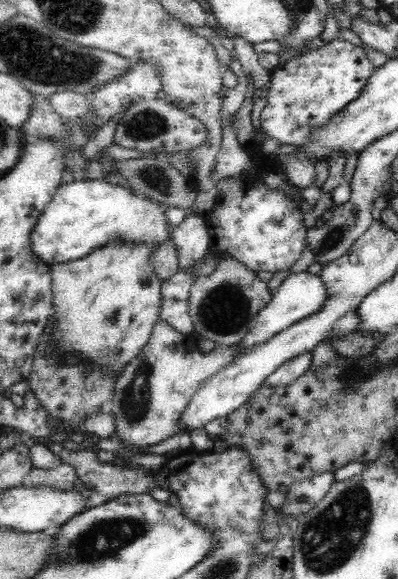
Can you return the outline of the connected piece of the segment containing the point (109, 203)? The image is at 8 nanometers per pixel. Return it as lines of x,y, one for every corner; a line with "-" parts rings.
98,179
62,183
28,236
32,255
52,267
80,260
108,240
144,240
157,246
168,239
164,210
150,203
147,195
136,195
123,186
111,186

